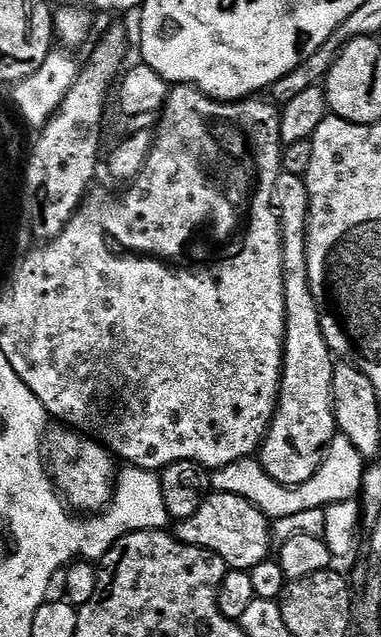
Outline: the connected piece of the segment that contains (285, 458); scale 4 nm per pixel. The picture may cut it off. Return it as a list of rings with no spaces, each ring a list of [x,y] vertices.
[[[281,172],[277,197],[281,202],[283,271],[287,283],[287,336],[283,347],[283,384],[279,390],[279,402],[275,406],[271,425],[267,428],[267,436],[257,450],[257,460],[277,484],[290,487],[305,483],[319,470],[328,445],[337,435],[335,403],[331,395],[336,362],[323,337],[323,328],[319,322],[320,306],[315,306],[315,297],[307,282],[306,180]]]

